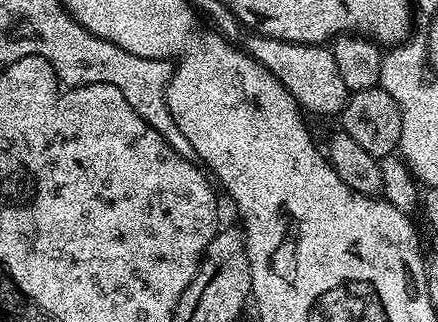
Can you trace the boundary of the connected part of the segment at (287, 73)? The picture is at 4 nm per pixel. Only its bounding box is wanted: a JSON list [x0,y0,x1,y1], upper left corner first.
[244,35,350,116]

